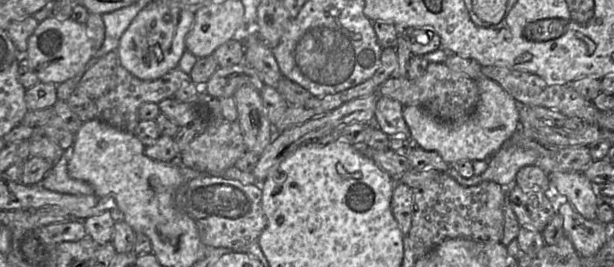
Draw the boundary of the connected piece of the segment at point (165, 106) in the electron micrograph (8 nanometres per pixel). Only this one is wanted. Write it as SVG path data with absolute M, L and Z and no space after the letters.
M201 90L191 101L180 102L174 97L158 103L160 112L181 127L192 127L197 135L224 121L220 101Z

